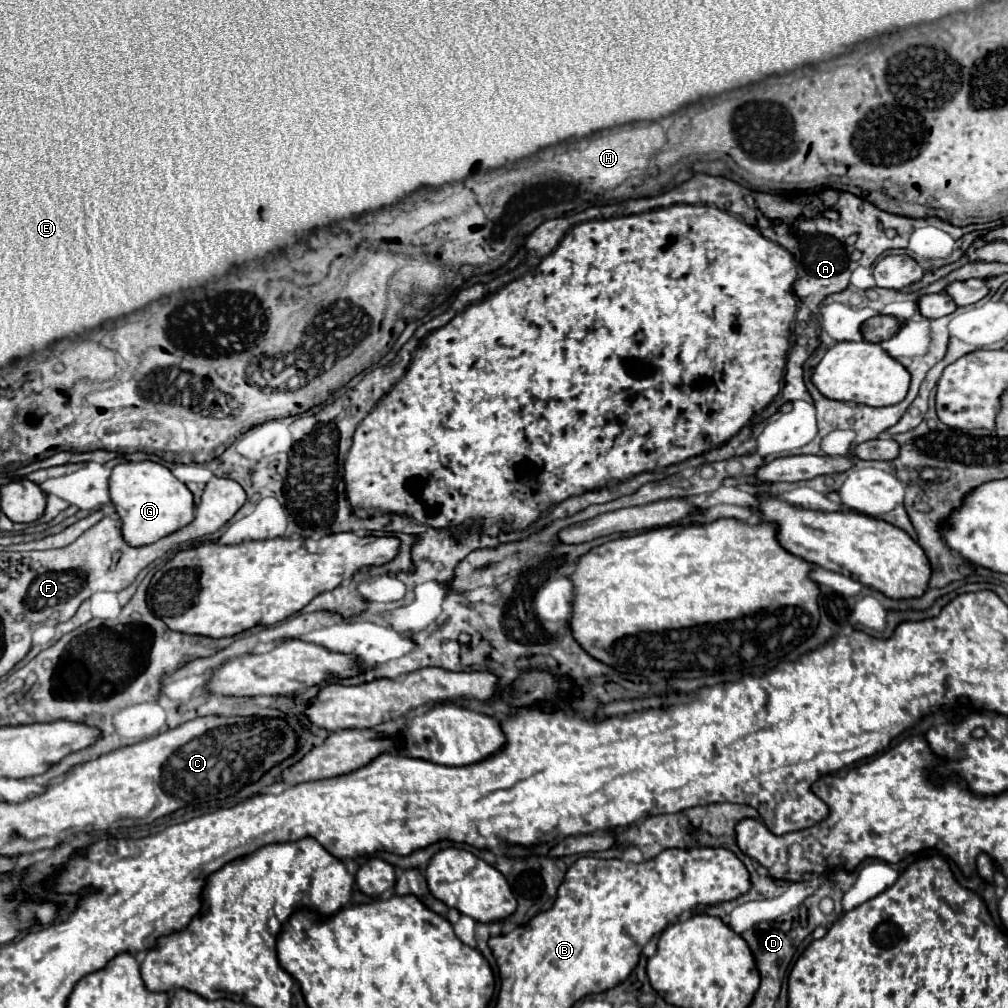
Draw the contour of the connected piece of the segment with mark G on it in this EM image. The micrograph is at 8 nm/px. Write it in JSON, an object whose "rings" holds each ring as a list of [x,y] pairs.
{"rings":[[[145,460],[145,462],[123,462],[117,464],[109,476],[109,490],[115,510],[121,518],[123,538],[131,546],[153,544],[163,536],[177,532],[193,520],[193,494],[179,482],[169,468]]]}

